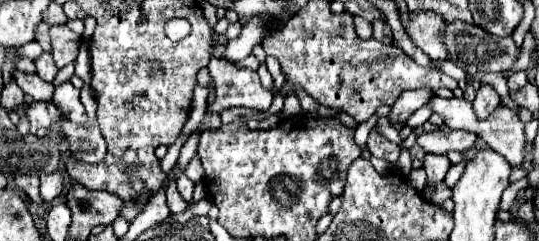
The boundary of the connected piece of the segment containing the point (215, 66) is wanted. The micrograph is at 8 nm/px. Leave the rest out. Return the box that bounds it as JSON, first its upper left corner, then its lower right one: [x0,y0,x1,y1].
[208,56,273,112]

